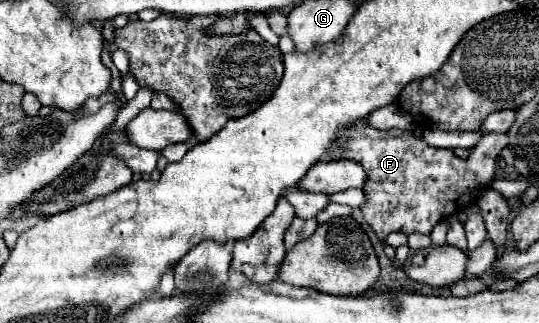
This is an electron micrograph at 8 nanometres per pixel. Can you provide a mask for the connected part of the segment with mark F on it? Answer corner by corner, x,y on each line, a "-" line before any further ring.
364,122
340,132
338,140
346,138
350,138
350,142
346,154
340,158
360,162
368,174
368,182
362,188
368,200
362,206
362,212
380,240
386,240
390,232
398,230
404,234
430,234
438,222
468,208
468,204
476,202
480,190
494,178
496,156
508,144
506,134
484,134
474,146
470,158
462,160
452,150
432,148
416,140
412,132
374,130

